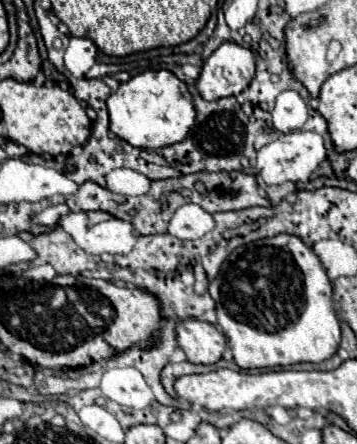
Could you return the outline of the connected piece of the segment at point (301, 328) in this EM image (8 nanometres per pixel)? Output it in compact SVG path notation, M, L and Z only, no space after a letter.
M279 234L239 246L223 262L217 278L209 284L215 300L217 324L229 338L229 348L239 368L273 368L297 362L323 362L331 358L341 342L339 318L333 310L333 288L315 252L297 236Z

